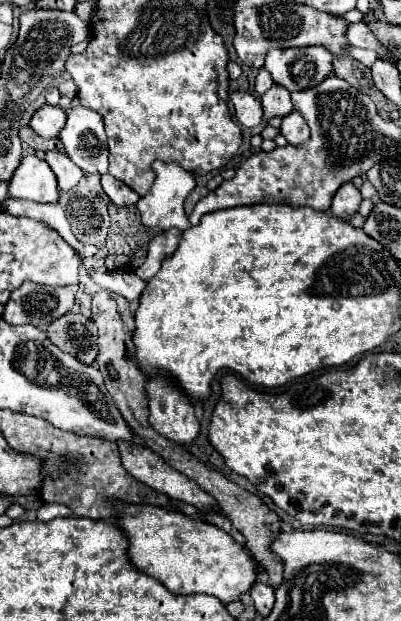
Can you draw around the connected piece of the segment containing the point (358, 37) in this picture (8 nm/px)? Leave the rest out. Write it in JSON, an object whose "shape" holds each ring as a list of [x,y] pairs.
{"shape":[[[365,21],[359,23],[351,23],[347,29],[347,41],[353,47],[361,47],[361,49],[373,49],[377,51],[379,57],[383,57],[383,49],[379,47],[379,41],[373,37],[371,29],[365,25]]]}

